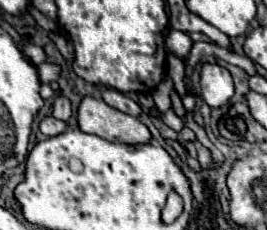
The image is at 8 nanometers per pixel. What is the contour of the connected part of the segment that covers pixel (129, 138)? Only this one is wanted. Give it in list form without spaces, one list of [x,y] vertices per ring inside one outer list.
[[[86,96],[78,108],[78,126],[114,144],[150,144],[150,130],[134,116],[108,106],[102,98]]]

